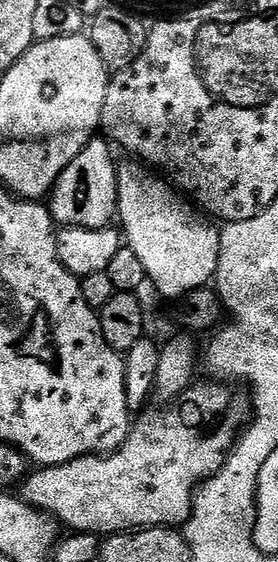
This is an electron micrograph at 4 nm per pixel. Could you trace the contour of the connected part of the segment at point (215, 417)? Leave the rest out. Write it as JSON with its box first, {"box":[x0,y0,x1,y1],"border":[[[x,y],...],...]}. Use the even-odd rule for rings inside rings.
{"box":[22,382,250,534],"border":[[[200,382],[193,383],[191,388],[180,395],[177,400],[171,400],[169,404],[163,406],[152,406],[147,410],[141,411],[140,416],[135,417],[134,423],[131,425],[126,442],[122,442],[122,446],[114,452],[101,454],[99,456],[83,456],[74,462],[66,462],[59,464],[53,468],[37,467],[23,481],[22,499],[31,506],[36,508],[39,512],[46,512],[53,520],[64,524],[68,530],[72,532],[91,532],[93,534],[115,534],[118,532],[130,532],[139,530],[141,528],[163,528],[165,526],[180,526],[187,520],[191,512],[192,498],[196,495],[196,489],[200,487],[204,481],[208,480],[213,474],[219,470],[224,461],[228,458],[228,453],[232,451],[233,444],[236,443],[242,429],[245,427],[246,421],[250,416],[250,396],[247,391],[239,392],[239,387],[233,386],[228,382],[208,382],[212,384],[200,384]]]}

